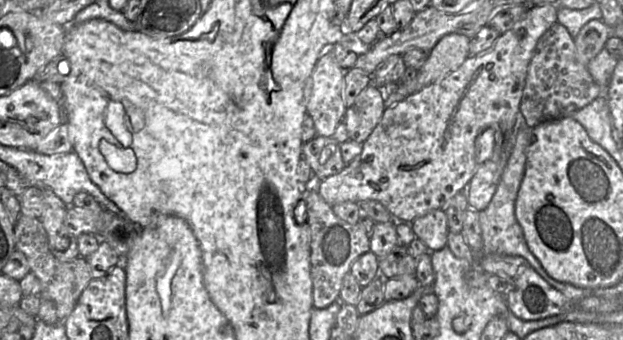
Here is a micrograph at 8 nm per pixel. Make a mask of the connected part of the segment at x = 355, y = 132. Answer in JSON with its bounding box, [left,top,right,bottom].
[343,84,385,142]

